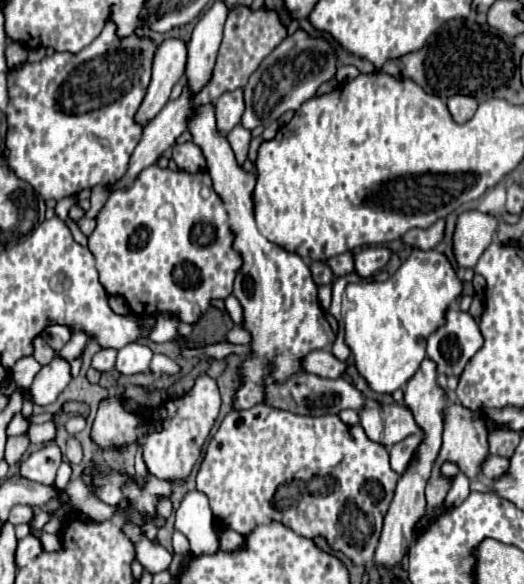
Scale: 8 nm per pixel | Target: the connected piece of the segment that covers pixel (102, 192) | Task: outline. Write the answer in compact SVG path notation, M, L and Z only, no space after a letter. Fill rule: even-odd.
M98 185L91 191L91 207L85 212L85 217L96 218L109 197L109 191L105 186Z

